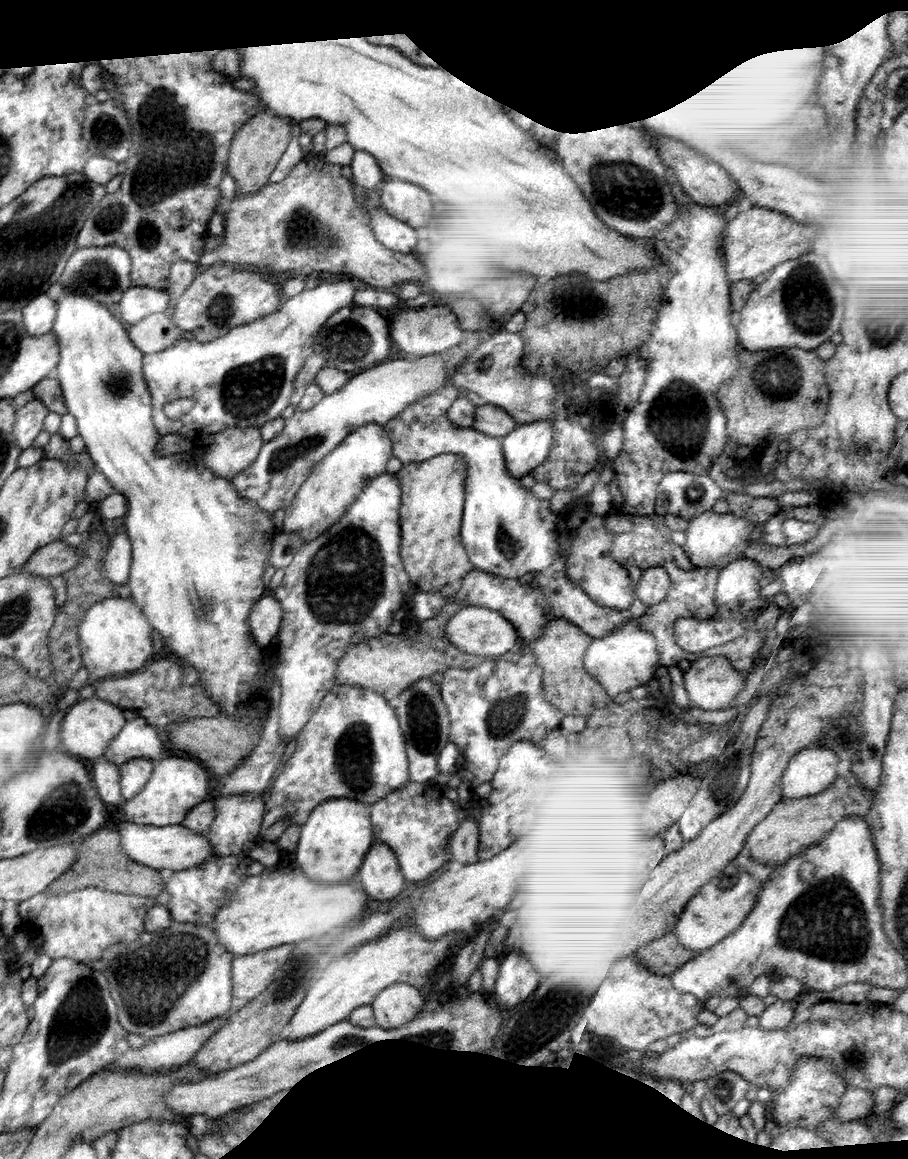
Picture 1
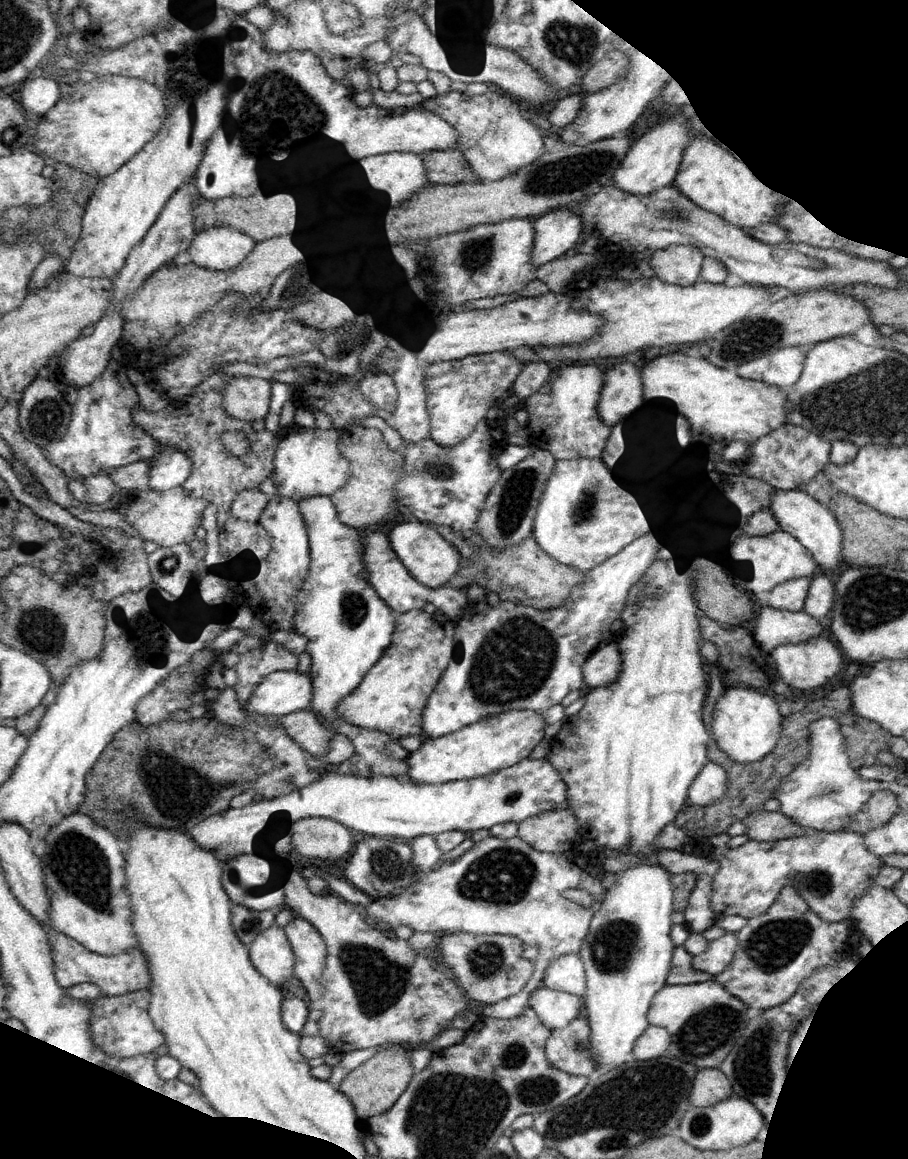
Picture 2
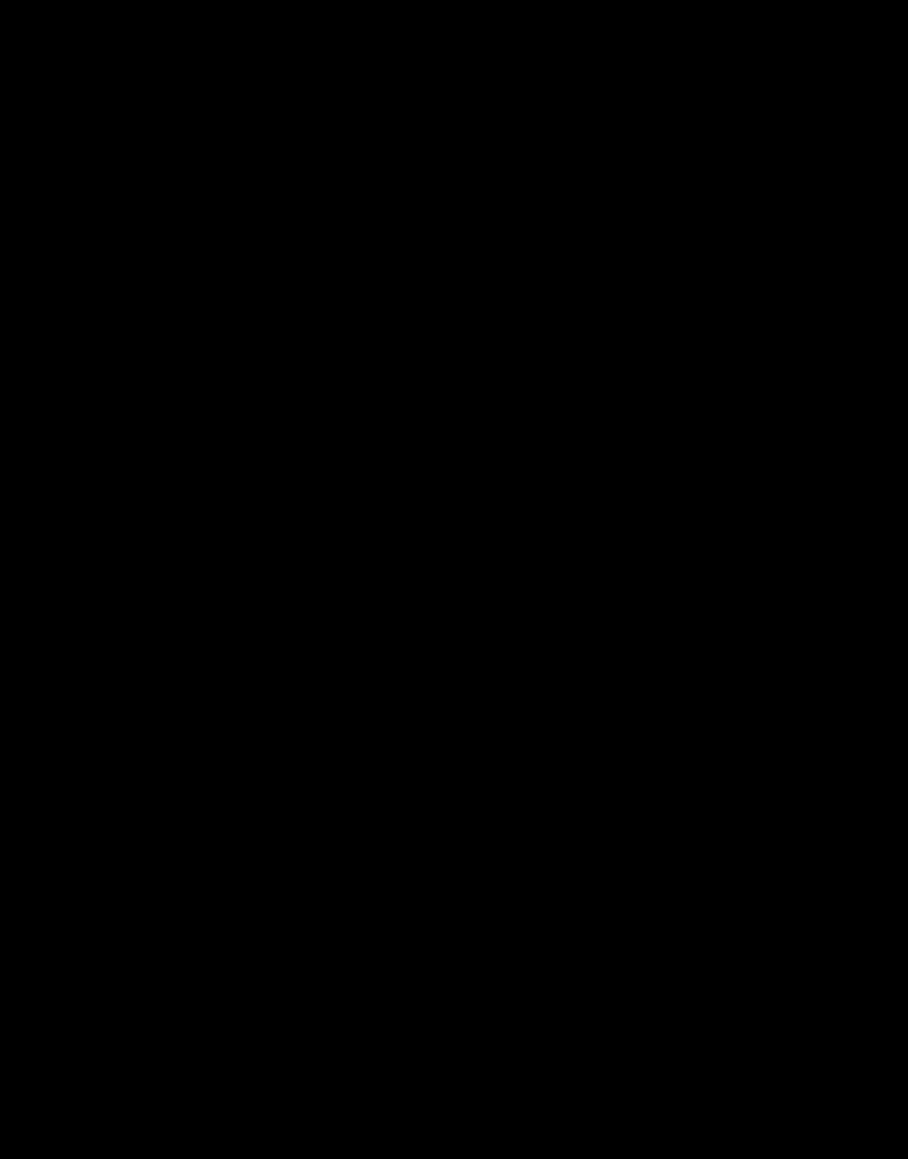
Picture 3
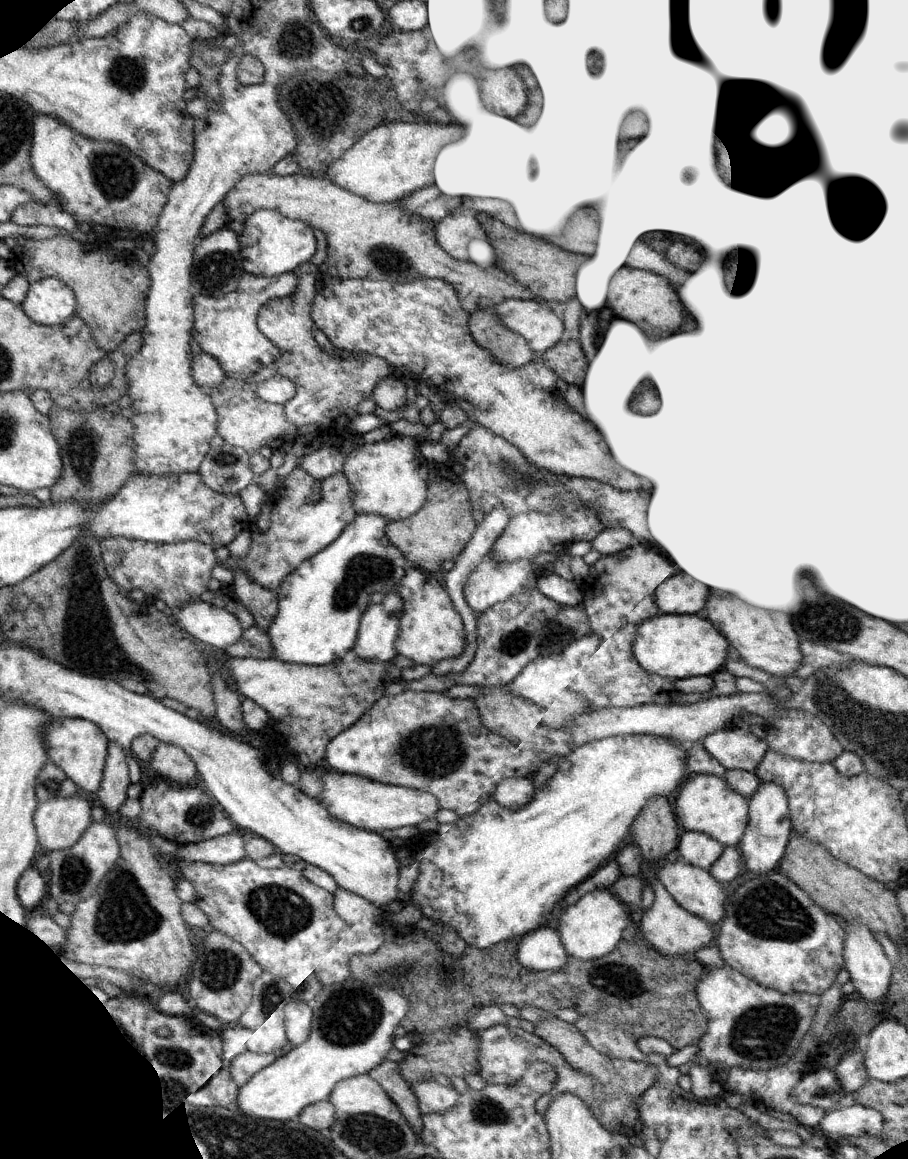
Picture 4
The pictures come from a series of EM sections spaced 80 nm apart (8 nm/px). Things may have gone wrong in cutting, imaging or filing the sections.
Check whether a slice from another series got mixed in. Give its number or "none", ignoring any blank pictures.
none

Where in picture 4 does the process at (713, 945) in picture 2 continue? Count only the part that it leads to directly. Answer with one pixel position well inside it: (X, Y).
(432, 1097)

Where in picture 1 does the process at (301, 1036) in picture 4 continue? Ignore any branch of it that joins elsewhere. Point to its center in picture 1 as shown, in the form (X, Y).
(154, 334)

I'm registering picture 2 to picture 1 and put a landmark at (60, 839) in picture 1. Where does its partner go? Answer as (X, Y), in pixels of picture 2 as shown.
(888, 573)

